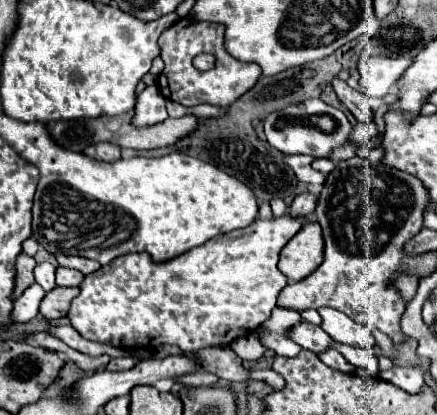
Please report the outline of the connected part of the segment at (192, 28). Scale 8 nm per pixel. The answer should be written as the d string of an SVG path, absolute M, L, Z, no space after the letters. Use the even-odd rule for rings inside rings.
M178 21L178 23L174 23L170 29L166 29L158 39L160 57L164 59L166 67L158 75L156 85L166 99L178 101L180 105L188 105L188 107L198 105L198 103L226 107L256 85L258 77L262 75L260 67L256 63L238 61L226 53L222 23L212 23L212 21L196 21L196 23L194 21ZM200 53L210 53L216 57L214 69L202 73L192 65L192 59Z

